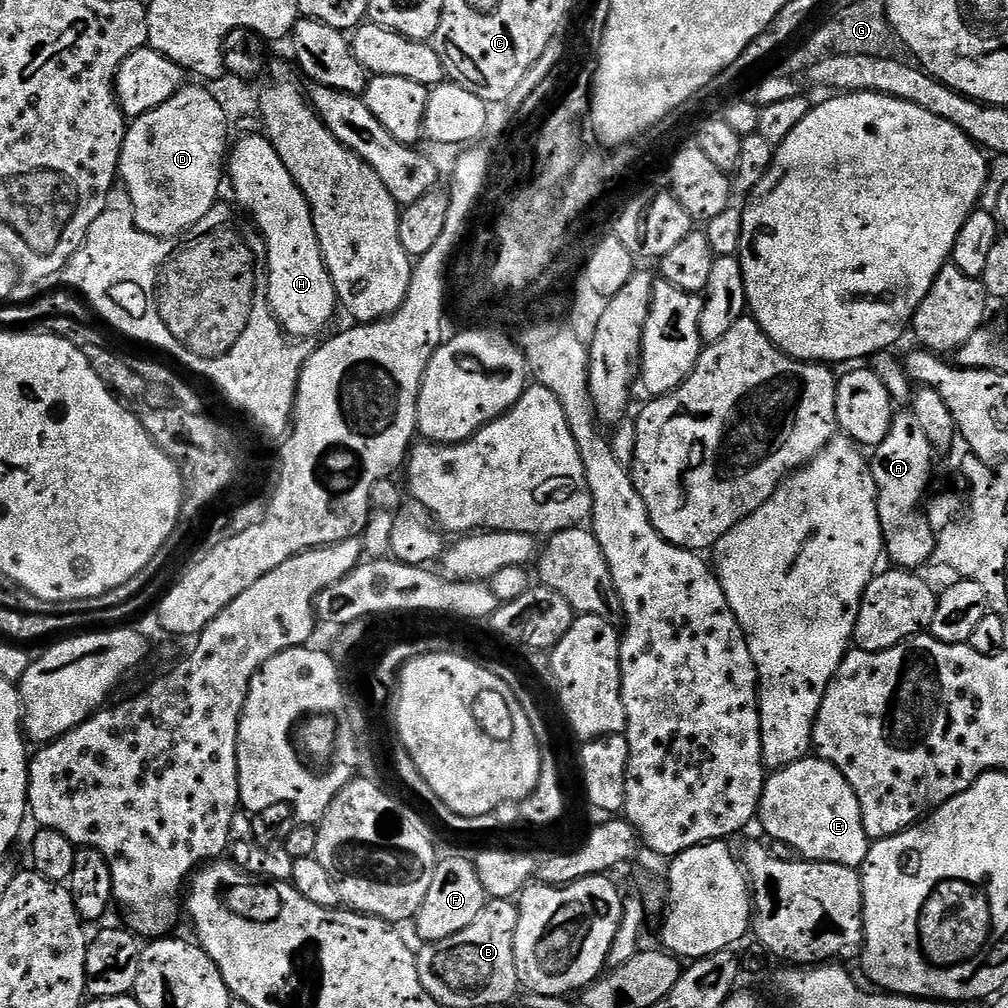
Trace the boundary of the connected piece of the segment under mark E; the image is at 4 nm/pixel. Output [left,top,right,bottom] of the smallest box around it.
[758,758,870,869]

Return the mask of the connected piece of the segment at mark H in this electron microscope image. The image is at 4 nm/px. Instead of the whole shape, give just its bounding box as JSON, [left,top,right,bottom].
[226,134,338,337]

